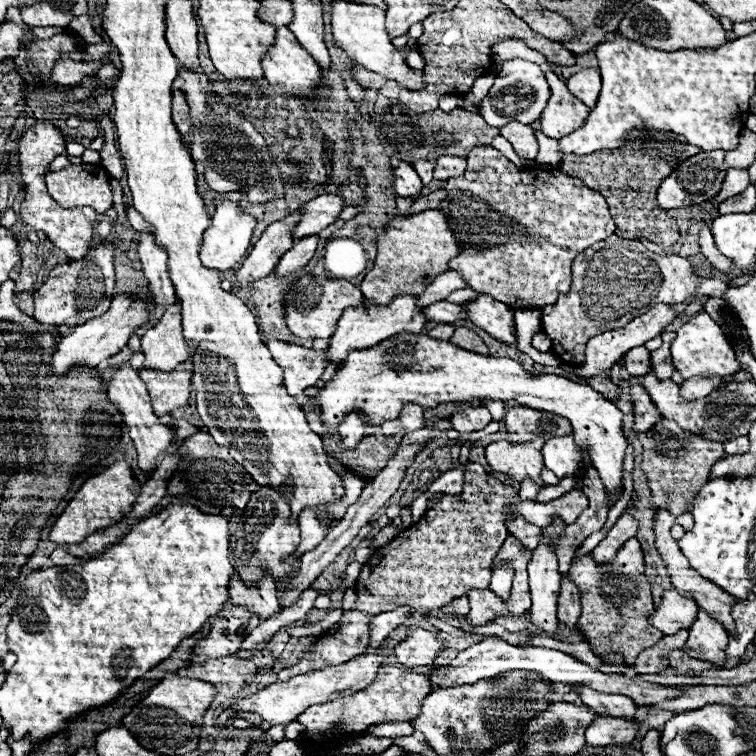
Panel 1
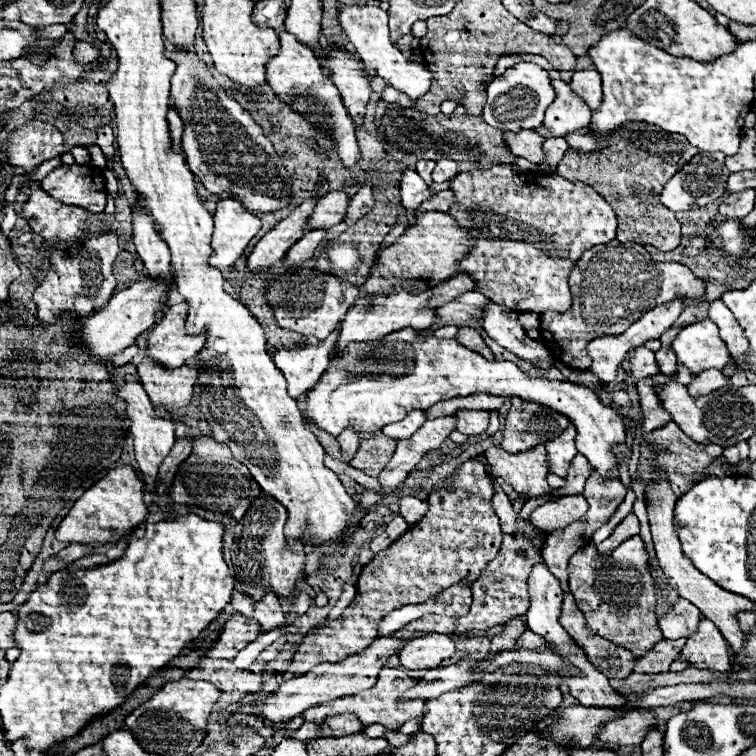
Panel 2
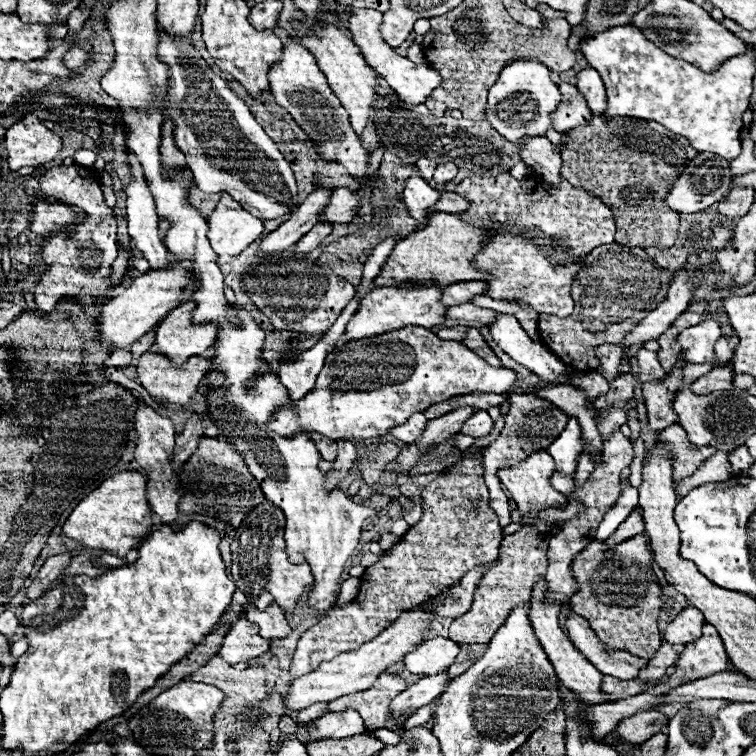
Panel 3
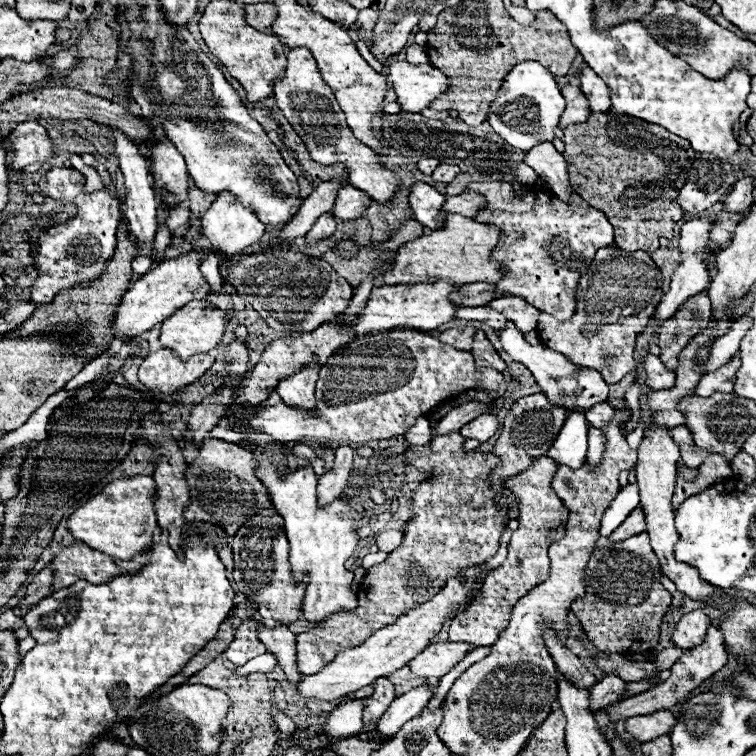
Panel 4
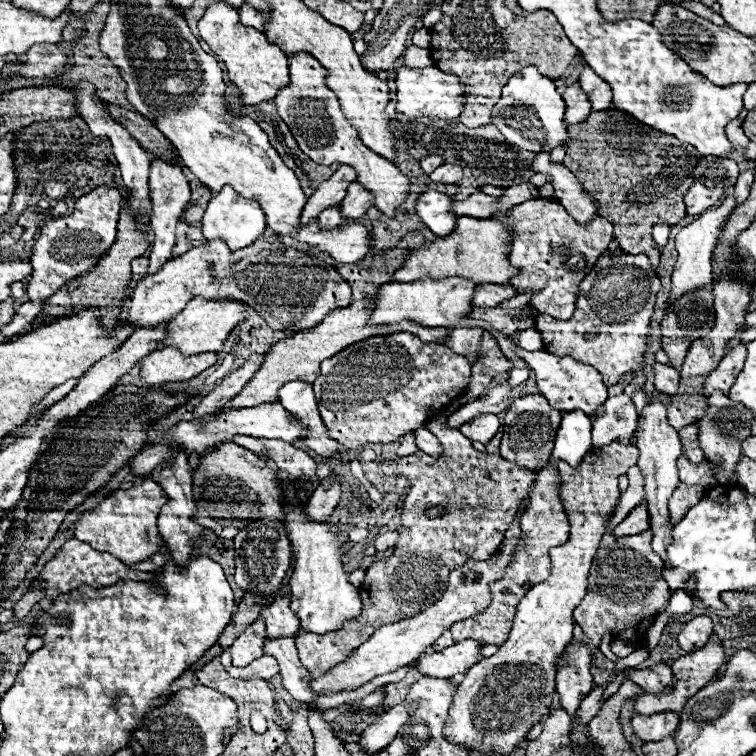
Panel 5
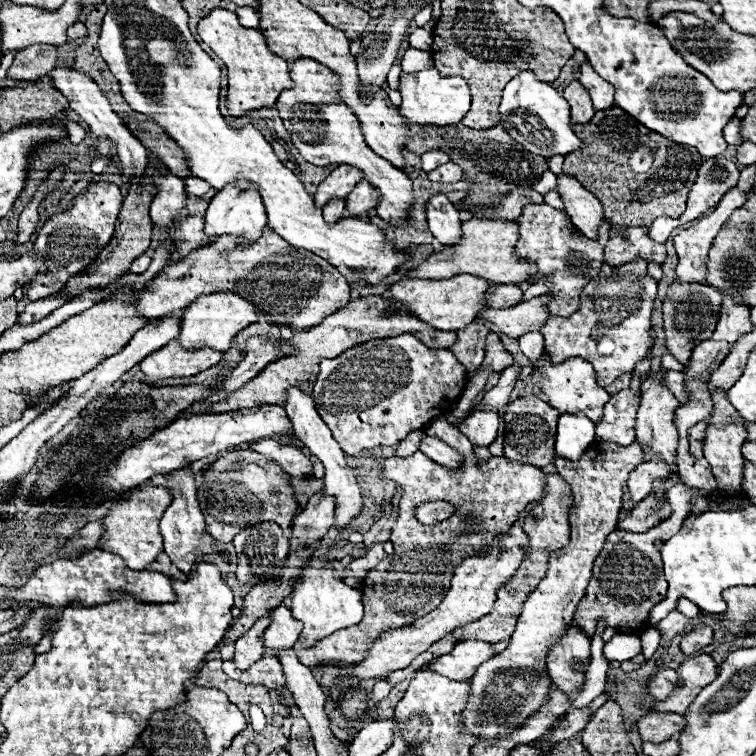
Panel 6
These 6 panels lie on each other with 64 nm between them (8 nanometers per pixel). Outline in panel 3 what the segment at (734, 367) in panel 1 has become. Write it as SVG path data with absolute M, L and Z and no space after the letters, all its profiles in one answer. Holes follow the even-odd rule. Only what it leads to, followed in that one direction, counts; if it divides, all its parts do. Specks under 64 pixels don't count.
M706 320L704 324L692 326L682 332L678 344L682 346L684 360L688 364L704 364L714 356L714 344L722 336L720 324L716 320Z

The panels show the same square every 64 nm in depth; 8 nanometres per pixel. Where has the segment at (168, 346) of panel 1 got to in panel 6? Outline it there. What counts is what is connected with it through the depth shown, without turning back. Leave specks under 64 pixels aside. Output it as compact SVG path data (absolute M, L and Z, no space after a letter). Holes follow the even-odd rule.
M216 292L216 294L200 296L196 302L192 302L186 308L178 340L188 350L192 350L200 344L208 344L210 348L214 348L218 352L226 352L226 350L230 350L234 336L254 322L258 322L258 310L254 308L252 302L244 300L242 296L238 296L234 292Z

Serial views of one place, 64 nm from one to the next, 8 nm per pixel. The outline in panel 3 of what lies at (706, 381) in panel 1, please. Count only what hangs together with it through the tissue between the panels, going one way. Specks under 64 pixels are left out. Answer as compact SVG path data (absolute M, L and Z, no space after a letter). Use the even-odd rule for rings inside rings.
M732 364L714 368L714 370L708 372L706 376L700 376L696 382L690 384L690 390L692 390L694 394L698 394L698 396L706 396L706 394L716 392L716 390L732 390L732 388L734 388Z

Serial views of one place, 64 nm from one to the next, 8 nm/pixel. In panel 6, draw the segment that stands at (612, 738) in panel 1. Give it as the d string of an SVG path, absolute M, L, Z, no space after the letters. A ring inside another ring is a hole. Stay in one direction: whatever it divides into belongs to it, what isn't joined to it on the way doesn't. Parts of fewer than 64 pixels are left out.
M650 712L636 726L644 742L660 742L680 734L686 728L686 720L672 712Z

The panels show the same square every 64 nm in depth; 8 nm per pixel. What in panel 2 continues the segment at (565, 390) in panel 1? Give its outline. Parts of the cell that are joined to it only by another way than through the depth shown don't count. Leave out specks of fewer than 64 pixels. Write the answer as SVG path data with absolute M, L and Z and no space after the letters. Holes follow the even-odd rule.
M404 328L404 332L392 332L392 336L384 336L384 340L376 340L372 344L348 344L340 356L332 354L328 368L324 370L324 376L316 382L316 386L306 394L306 412L302 412L304 422L316 424L318 428L326 430L332 436L338 436L344 428L356 428L356 432L380 432L386 424L392 424L400 418L404 418L412 408L416 410L428 410L432 404L458 398L458 396L470 396L470 394L494 394L494 396L520 396L522 400L536 402L542 406L548 406L564 416L568 416L576 430L576 448L582 452L594 470L598 470L602 476L606 476L614 468L614 454L612 446L616 442L624 442L624 418L616 408L604 406L596 392L562 380L546 380L546 378L528 378L516 364L512 362L490 362L484 356L464 348L456 340L442 340L432 336L432 332L412 332L412 328Z

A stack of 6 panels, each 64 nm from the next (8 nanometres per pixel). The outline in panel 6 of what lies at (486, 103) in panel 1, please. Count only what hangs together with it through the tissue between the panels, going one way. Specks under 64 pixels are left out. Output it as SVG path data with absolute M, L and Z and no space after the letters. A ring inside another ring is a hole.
M520 72L506 84L500 102L500 116L500 124L506 132L532 154L552 158L566 156L566 152L576 152L576 148L580 148L580 138L572 130L568 102L550 84L538 82L532 72Z

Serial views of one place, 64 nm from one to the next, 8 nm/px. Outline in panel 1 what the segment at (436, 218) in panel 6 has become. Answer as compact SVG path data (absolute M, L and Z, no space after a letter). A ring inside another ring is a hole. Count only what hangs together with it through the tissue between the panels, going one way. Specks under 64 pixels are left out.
M400 162L396 168L394 168L394 190L398 196L402 198L414 198L422 192L424 184L422 180L418 178L418 174L414 172L414 168L406 162Z

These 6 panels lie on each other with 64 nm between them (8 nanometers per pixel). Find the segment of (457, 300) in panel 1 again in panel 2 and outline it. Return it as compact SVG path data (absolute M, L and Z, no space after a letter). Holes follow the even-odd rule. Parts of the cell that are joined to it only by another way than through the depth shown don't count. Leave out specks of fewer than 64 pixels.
M468 292L468 294L460 296L460 298L458 298L458 302L464 302L464 304L472 304L472 306L484 308L484 306L486 306L486 302L490 302L490 300L488 300L484 294L480 294L480 292Z

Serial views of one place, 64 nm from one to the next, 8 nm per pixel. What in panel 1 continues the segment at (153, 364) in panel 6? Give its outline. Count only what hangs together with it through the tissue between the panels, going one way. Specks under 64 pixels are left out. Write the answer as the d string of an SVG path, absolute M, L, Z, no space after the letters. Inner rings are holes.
M182 362L170 372L152 370L152 368L140 368L140 378L148 386L154 414L158 418L170 414L176 408L182 408L188 404L190 398L190 386L192 386L192 362Z

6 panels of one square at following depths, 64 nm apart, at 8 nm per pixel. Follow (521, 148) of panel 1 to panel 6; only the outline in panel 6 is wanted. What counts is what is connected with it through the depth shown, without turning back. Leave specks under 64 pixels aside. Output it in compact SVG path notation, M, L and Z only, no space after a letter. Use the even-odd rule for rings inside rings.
M566 174L558 176L558 192L574 226L590 240L596 240L600 224L606 222L602 204L590 192L586 192L576 178Z

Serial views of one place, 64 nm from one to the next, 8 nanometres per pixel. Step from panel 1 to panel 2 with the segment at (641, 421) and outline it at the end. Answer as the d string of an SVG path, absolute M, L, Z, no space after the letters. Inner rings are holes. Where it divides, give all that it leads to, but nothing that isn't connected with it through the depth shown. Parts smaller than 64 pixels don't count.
M658 374L654 378L642 378L636 384L638 394L640 394L642 414L644 414L644 422L642 422L644 432L662 428L664 424L668 424L672 420L672 416L668 416L668 412L664 412L664 408L660 408L660 396L656 396L656 390L654 390L656 384L668 384L668 382L676 382L676 378Z

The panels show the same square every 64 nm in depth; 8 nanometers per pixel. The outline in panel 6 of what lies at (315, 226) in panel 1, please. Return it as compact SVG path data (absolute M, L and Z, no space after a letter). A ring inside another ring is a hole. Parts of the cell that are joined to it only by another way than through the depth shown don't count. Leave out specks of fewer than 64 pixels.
M362 180L346 198L346 208L352 212L352 216L360 216L364 212L368 212L370 208L376 208L376 204L380 202L380 192L368 184L366 180Z

